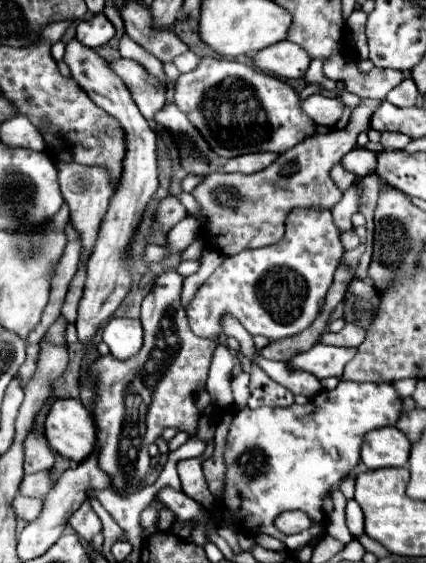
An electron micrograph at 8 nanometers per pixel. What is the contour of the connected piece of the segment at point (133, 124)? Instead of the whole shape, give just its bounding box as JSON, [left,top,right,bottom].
[64,39,158,343]

